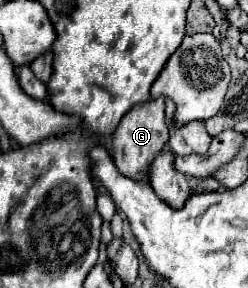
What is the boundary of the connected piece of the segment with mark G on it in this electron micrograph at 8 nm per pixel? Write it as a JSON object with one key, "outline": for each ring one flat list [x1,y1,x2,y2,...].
{"outline":[[164,97,148,99,136,107,132,107,122,121,118,123,116,131,112,133,112,147,114,147,114,163,122,175,132,179,148,177,148,167,154,155,166,145,166,125,164,125]]}

